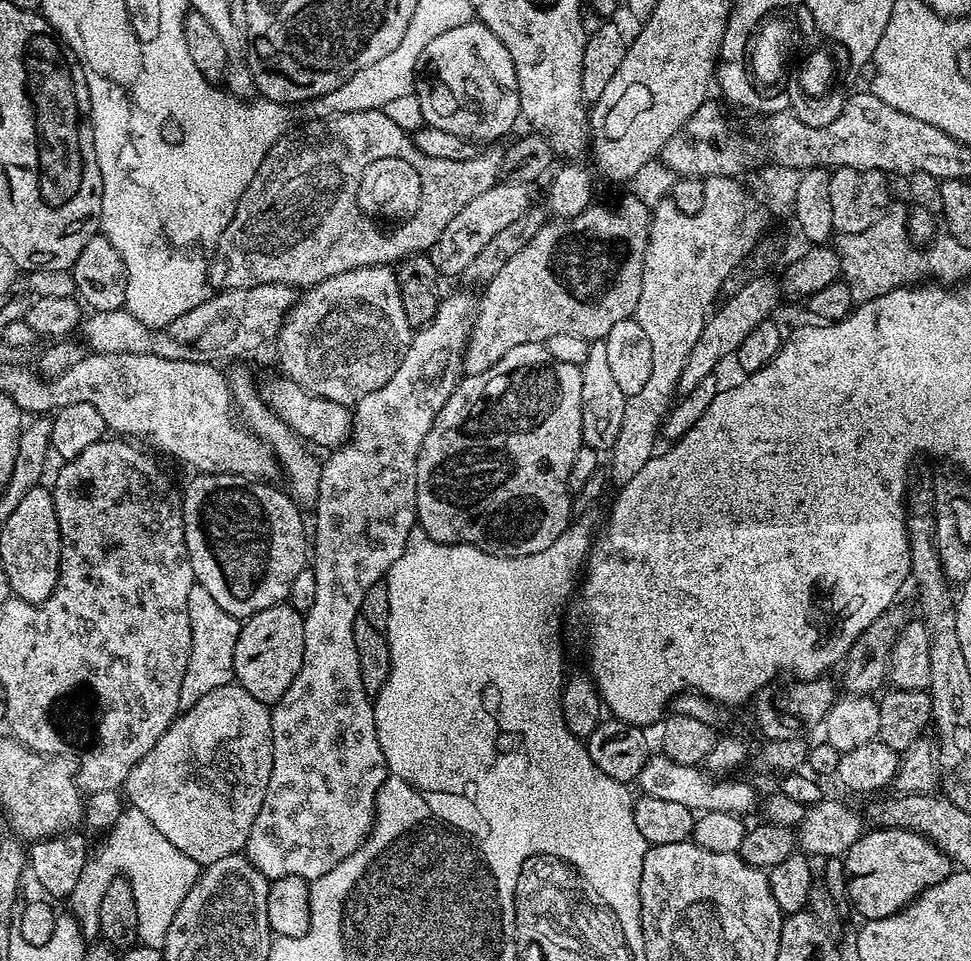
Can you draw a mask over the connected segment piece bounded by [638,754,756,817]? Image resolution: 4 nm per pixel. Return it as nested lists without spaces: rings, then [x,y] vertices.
[[[652,754],[642,766],[638,785],[640,784],[639,791],[643,795],[650,798],[663,798],[669,802],[679,802],[697,814],[724,811],[743,817],[744,812],[750,811],[755,806],[756,792],[746,781],[736,779],[740,778],[713,778],[707,771],[701,770],[695,764],[682,766],[680,762],[674,762],[663,754]]]

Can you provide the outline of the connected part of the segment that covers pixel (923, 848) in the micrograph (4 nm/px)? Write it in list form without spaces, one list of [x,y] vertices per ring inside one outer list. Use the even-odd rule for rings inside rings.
[[[877,827],[865,831],[843,858],[848,875],[848,899],[851,907],[856,907],[864,915],[865,921],[901,912],[917,896],[945,880],[954,870],[952,861],[933,841],[910,829]]]

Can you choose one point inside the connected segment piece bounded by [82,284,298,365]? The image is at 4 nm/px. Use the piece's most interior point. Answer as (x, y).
(233, 322)

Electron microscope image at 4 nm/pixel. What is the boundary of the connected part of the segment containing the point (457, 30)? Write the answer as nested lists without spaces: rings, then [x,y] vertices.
[[[471,22],[446,30],[430,42],[424,51],[422,67],[418,72],[418,96],[420,92],[420,112],[427,126],[460,135],[464,139],[481,142],[496,140],[504,136],[516,120],[521,119],[520,99],[518,98],[518,78],[514,74],[514,62],[510,62],[510,53],[506,46],[494,38],[494,34],[485,24]]]

